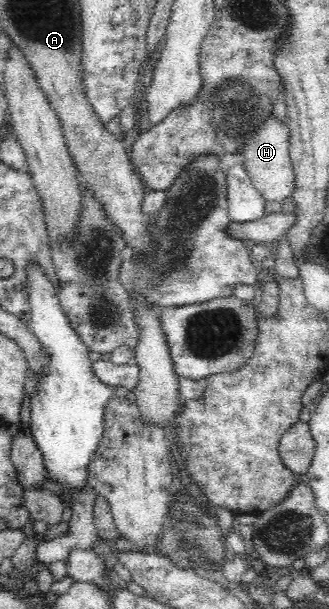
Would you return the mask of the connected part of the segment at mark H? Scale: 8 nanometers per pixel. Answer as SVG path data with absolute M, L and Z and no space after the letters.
M275 116L265 119L257 131L250 133L241 147L246 173L266 202L281 202L294 192L294 169L290 160L290 129Z

